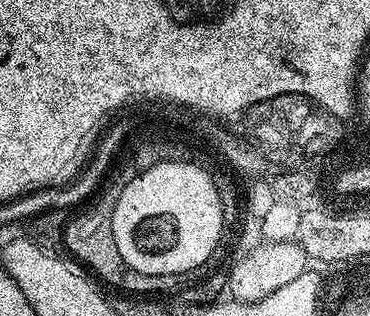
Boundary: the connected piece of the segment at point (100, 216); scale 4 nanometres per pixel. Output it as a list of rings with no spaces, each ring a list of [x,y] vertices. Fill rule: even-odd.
[[[110,184],[106,189],[101,189],[102,197],[91,206],[87,212],[82,212],[79,216],[71,215],[67,219],[64,229],[64,248],[67,248],[69,255],[77,263],[85,266],[103,285],[115,284],[115,289],[121,290],[126,294],[146,294],[142,292],[178,292],[188,290],[194,284],[203,280],[201,271],[185,272],[175,276],[145,276],[136,270],[132,270],[120,258],[120,250],[116,250],[116,238],[110,235],[110,223],[114,207],[118,201],[118,195],[122,192],[122,184]],[[102,280],[103,281],[102,281]],[[106,283],[106,284],[105,284]]]

